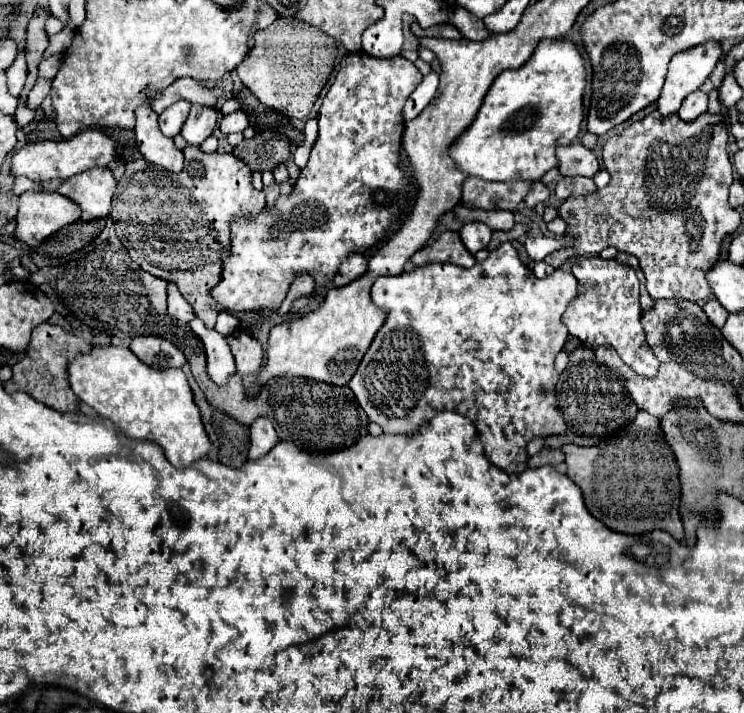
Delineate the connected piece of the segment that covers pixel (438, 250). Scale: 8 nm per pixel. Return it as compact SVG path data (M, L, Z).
M452 230L442 232L436 242L420 248L410 258L410 262L414 266L426 266L426 264L432 264L432 262L450 262L450 264L456 264L456 266L462 266L462 268L476 264L474 256L462 244L460 234L452 232Z

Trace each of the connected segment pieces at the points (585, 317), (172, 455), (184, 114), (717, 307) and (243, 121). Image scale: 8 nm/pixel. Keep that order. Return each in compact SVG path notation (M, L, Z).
M580 256L572 266L572 274L578 278L580 284L586 286L586 292L578 292L578 296L570 302L568 310L562 314L562 322L568 326L568 332L588 346L614 346L624 364L628 364L634 372L638 372L640 376L654 376L658 372L658 360L650 352L640 324L640 284L634 270L618 264L616 260L604 260L600 256Z
M98 346L92 348L90 354L84 354L70 362L70 386L74 394L92 406L100 416L110 418L120 430L124 430L130 438L142 438L142 440L154 440L162 446L166 458L176 468L188 468L196 460L202 460L212 450L210 438L206 438L206 430L202 426L202 416L198 406L194 404L192 390L188 386L188 380L182 370L168 368L168 370L154 370L140 362L130 348L126 346Z
M178 100L178 102L174 102L174 106L168 106L162 114L160 114L160 118L158 118L158 122L160 122L160 130L166 134L166 136L176 136L178 132L180 132L180 128L182 128L182 124L184 124L184 120L188 118L188 112L190 112L190 102L186 102L186 100Z
M710 298L710 300L704 302L704 312L706 312L708 320L710 320L714 326L718 326L718 328L720 328L720 326L726 322L726 318L728 318L728 312L724 310L724 306L722 306L718 300L714 300L714 298Z
M234 112L234 114L228 114L222 118L220 122L220 132L222 134L230 134L230 132L242 132L244 128L248 126L248 116L246 112Z

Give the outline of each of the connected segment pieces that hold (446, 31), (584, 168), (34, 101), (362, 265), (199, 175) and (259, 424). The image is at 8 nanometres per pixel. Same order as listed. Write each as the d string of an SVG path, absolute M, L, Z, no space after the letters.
M412 22L410 30L416 34L416 36L436 36L436 38L456 38L460 40L462 34L460 30L448 26L448 24L440 24L440 26L432 26L432 28L420 28L420 24Z
M580 142L568 146L558 146L556 150L558 170L562 176L588 176L592 178L600 170L600 162L592 150L584 148Z
M42 78L42 80L38 80L38 82L36 82L36 86L30 90L28 104L30 104L30 106L34 106L34 110L36 110L36 108L42 104L42 100L50 94L50 86L52 86L52 80Z
M350 254L350 258L340 266L338 274L334 276L334 286L346 286L352 280L360 278L366 272L366 258L362 254Z
M190 144L182 152L186 162L180 174L172 174L146 160L128 162L114 192L110 218L130 258L142 270L174 282L192 304L194 314L212 330L222 306L208 292L214 282L220 282L222 260L228 256L230 220L240 212L256 214L266 202L264 192L250 184L248 168L234 164L238 158L232 154L204 154Z
M258 418L252 426L250 426L250 452L248 458L250 460L258 460L262 456L266 456L278 442L276 430L272 426L270 420L266 418Z

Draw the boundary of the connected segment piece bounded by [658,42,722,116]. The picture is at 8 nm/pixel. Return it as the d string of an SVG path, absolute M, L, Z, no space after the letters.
M706 42L702 46L694 46L690 50L684 50L682 54L676 54L670 60L666 84L658 98L658 112L664 116L674 114L680 108L682 100L704 84L720 58L720 42Z

